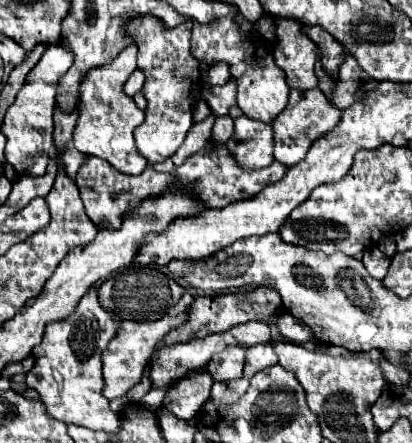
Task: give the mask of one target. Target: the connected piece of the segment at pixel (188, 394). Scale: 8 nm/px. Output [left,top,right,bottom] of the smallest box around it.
[163,374,211,420]

